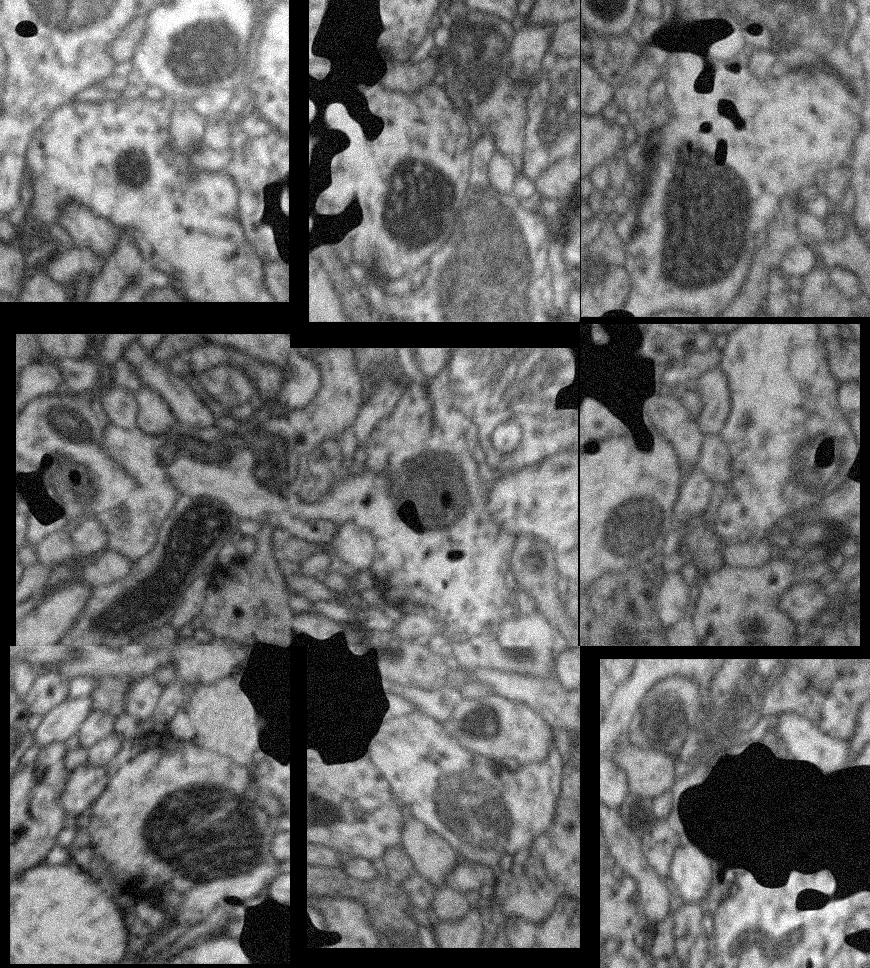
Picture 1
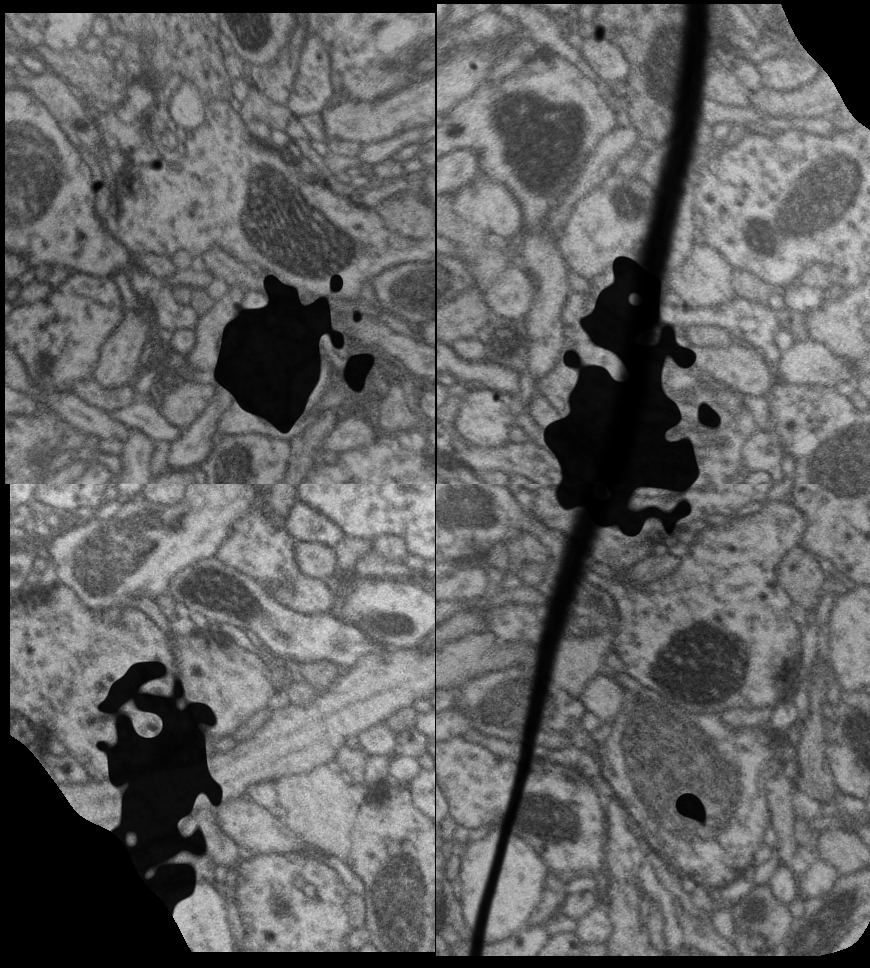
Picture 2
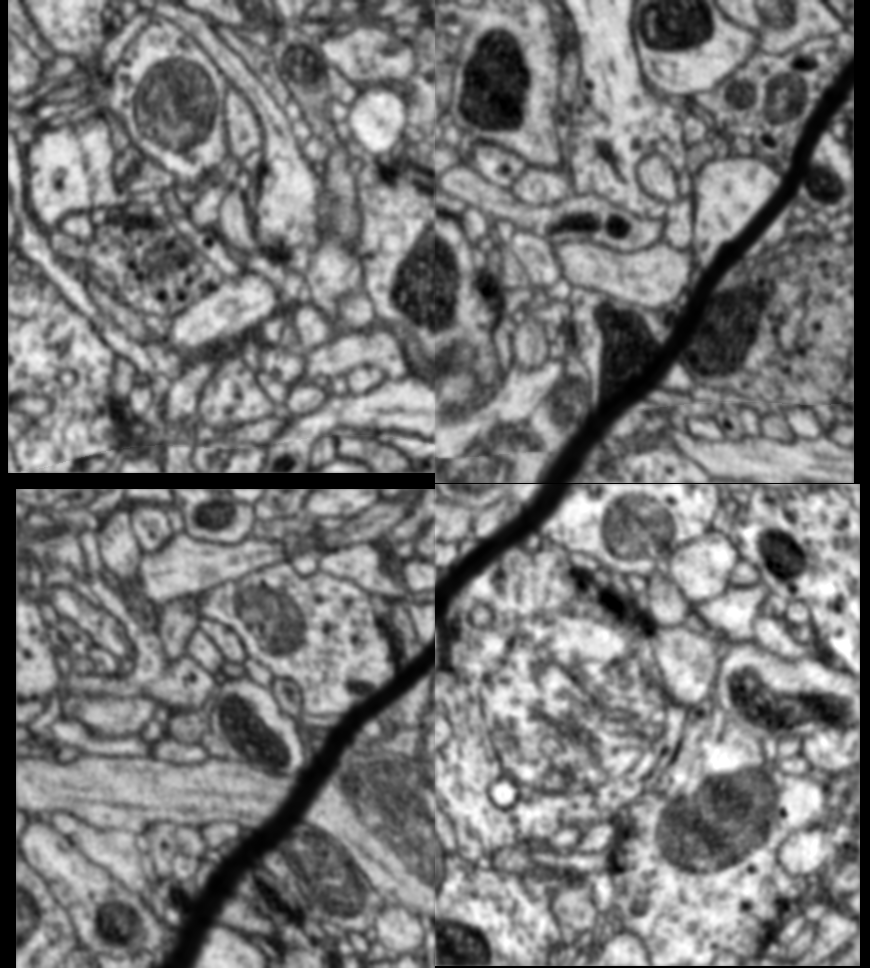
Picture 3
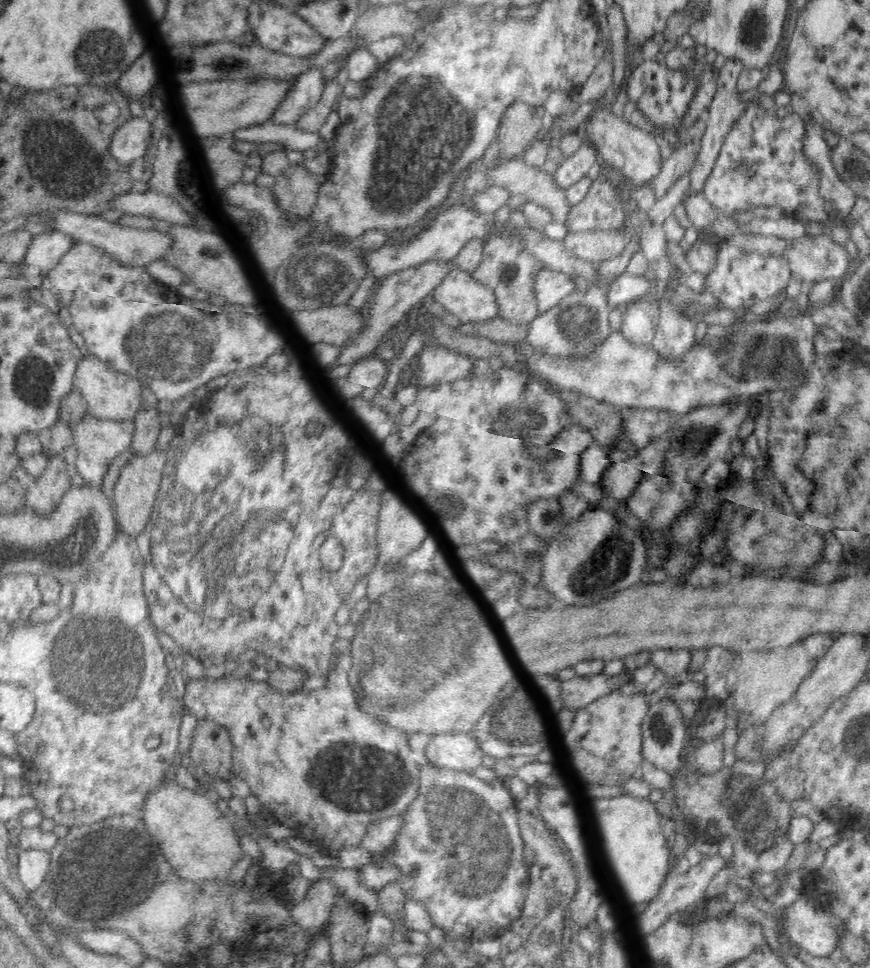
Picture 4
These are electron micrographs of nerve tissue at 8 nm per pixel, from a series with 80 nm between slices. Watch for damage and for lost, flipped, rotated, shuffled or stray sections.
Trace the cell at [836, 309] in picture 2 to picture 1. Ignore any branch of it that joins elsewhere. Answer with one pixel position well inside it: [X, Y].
[338, 404]

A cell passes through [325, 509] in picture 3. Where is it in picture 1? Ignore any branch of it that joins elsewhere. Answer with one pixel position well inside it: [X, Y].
[812, 747]

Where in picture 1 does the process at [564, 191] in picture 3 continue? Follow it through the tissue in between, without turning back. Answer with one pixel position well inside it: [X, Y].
[587, 91]

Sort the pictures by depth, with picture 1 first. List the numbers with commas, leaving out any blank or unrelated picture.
1, 2, 4, 3

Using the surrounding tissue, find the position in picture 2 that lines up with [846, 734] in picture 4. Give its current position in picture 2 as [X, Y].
[292, 894]

